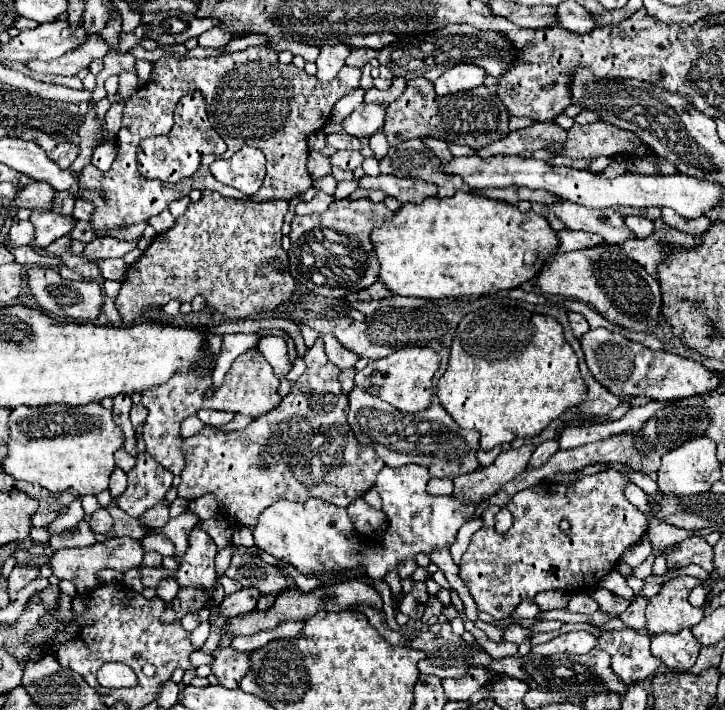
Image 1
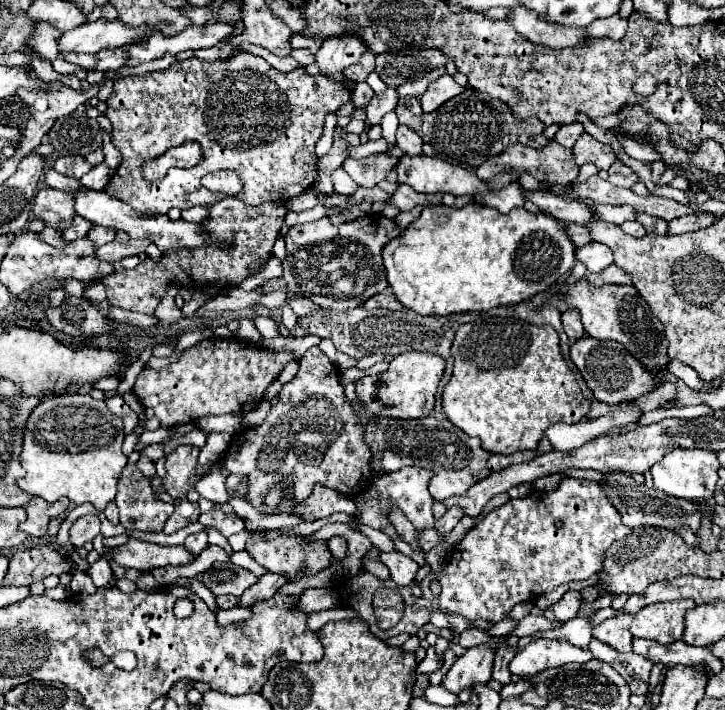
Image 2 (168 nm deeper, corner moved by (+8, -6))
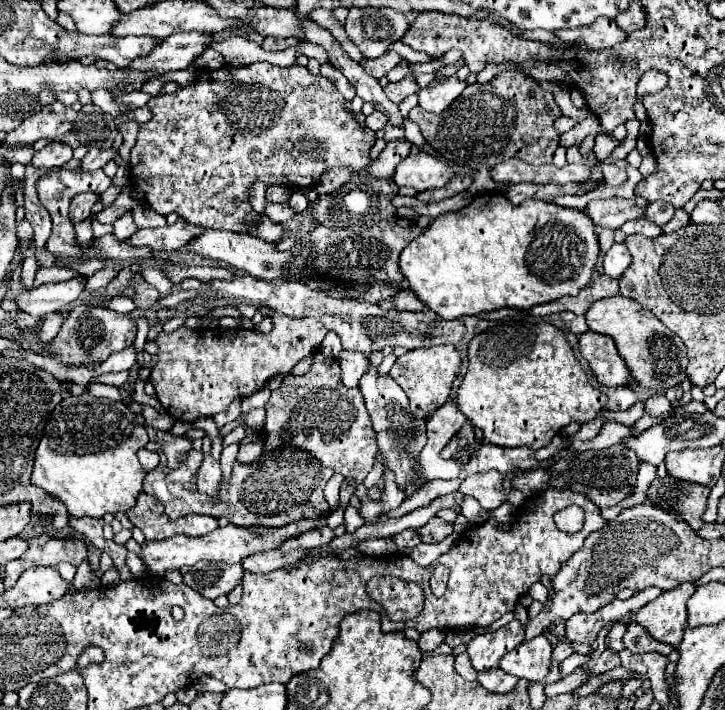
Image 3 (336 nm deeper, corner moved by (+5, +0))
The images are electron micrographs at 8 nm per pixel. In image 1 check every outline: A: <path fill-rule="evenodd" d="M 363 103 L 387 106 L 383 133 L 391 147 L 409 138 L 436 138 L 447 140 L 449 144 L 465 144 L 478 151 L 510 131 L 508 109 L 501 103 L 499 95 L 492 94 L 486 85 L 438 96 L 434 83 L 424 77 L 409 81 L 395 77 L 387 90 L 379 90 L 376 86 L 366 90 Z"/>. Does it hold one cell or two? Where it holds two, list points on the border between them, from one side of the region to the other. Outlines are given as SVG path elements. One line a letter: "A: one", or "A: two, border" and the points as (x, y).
A: two, border (407, 81), (396, 98), (387, 106)

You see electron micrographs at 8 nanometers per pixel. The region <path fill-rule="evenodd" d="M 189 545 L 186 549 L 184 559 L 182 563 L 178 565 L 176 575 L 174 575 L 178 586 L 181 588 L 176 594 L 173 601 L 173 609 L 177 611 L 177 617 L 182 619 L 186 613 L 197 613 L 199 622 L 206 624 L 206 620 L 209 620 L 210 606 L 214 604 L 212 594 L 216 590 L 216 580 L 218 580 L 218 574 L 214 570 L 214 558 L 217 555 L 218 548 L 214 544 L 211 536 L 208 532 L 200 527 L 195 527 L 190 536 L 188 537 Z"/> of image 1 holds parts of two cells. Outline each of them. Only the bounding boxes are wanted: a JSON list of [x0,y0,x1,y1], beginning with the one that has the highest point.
[[174,527,218,624],[173,587,206,619]]

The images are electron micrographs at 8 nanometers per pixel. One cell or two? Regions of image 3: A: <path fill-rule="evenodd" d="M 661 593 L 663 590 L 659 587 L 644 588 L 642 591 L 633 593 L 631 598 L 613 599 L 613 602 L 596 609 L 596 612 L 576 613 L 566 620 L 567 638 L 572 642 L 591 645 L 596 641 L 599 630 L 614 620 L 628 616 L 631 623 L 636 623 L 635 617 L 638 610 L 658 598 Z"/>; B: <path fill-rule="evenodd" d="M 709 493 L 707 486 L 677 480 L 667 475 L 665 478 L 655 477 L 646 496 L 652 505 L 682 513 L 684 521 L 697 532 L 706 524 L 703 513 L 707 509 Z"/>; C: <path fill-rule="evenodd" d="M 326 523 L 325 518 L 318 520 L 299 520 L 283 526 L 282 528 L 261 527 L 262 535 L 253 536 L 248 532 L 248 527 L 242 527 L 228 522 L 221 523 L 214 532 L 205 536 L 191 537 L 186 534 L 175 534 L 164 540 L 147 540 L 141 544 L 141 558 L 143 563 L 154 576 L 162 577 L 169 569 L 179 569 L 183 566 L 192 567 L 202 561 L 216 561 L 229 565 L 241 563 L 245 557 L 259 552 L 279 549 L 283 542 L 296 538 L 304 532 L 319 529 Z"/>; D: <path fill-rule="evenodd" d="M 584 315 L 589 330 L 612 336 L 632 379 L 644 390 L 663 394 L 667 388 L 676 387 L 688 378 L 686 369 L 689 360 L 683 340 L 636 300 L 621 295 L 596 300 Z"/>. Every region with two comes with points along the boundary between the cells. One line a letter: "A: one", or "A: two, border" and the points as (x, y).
A: one
B: one
C: one
D: one

